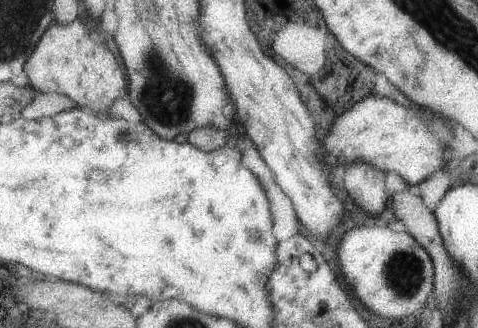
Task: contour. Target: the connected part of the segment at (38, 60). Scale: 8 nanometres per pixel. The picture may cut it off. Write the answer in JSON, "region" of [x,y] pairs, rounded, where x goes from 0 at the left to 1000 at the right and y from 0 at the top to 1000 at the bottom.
{"region":[[[169,55],[140,79],[113,73],[103,82],[65,177],[52,189],[52,220],[71,271],[146,293],[165,326],[188,332],[207,354],[232,348],[236,311],[266,293],[266,238],[253,195],[211,110],[205,122],[190,110],[186,73]]]}

